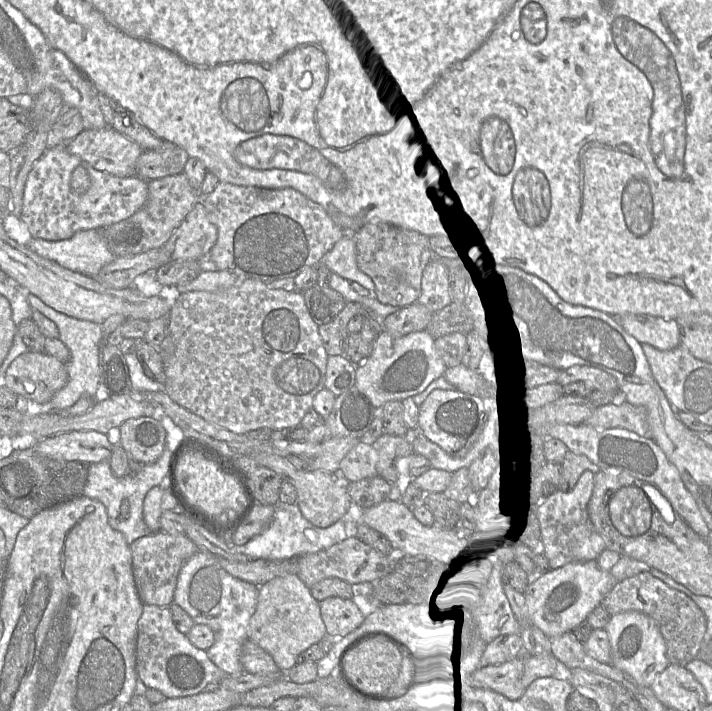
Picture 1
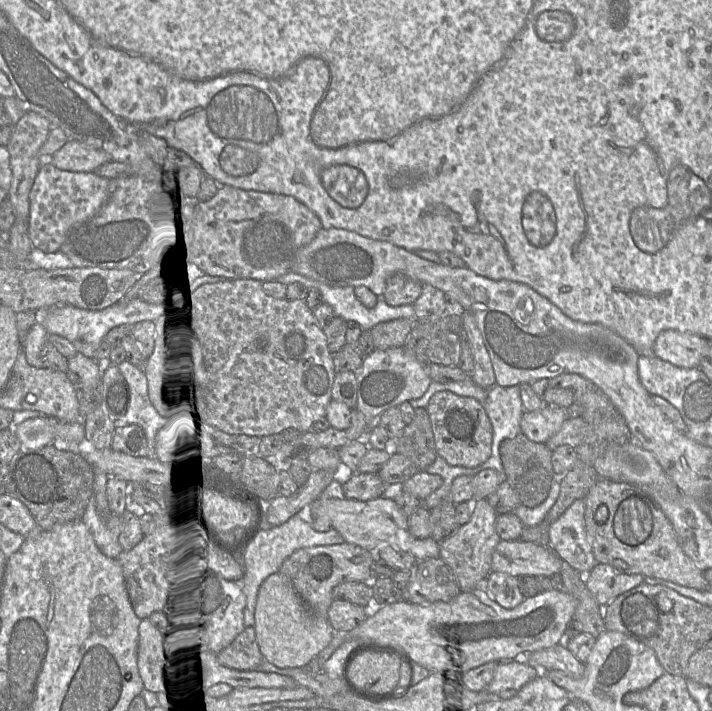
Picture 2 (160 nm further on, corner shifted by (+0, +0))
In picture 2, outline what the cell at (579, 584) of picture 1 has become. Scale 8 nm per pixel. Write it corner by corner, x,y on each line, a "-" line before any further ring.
484,586
476,588
470,592
461,592
458,596
456,596
455,598
453,598
448,602
439,601
439,602
433,602
430,604
413,604
405,600
401,600
393,604
385,605
383,608
381,608
377,612
370,612
370,615
366,617
365,621
362,624
360,624
355,629
349,632
334,633
334,636
330,644
325,649
323,649
315,659
313,659
309,663
309,669
311,670
311,672
320,672
320,670
322,670
323,668
324,663
331,657
333,652
341,644
350,640
361,640
362,642
357,644
350,652
390,651
400,656
406,662
415,662
419,664
420,666
426,668
430,673
435,673
437,675
445,676
445,677
455,677
464,671
475,669
489,662
494,662
494,661
504,662
504,661
511,661
511,660
515,661
514,658
520,653
532,653
535,651
548,649
559,644
559,641
566,629
567,624
572,618
574,618
575,610
576,610
575,599
570,594
563,591
556,590
556,589
543,591
534,597
524,598
523,602
513,609
505,609
502,606
500,606
495,600
493,600
493,598
487,592

